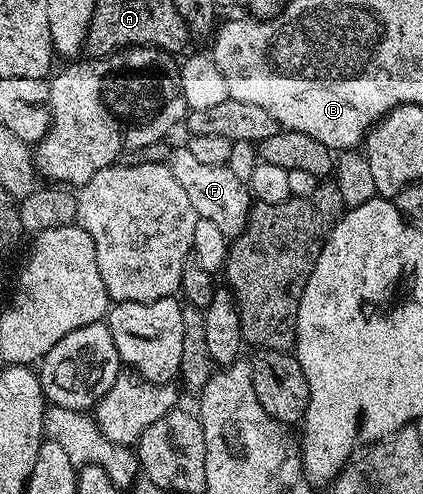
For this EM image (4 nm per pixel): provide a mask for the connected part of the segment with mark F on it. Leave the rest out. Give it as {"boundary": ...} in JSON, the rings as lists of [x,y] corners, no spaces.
{"boundary":[[[187,146],[176,149],[172,158],[169,158],[168,165],[174,178],[181,183],[182,190],[186,190],[186,194],[190,195],[190,206],[194,207],[199,219],[213,222],[229,240],[240,236],[248,222],[252,196],[247,185],[234,177],[227,165],[209,166],[198,162],[198,158],[190,153]]]}

